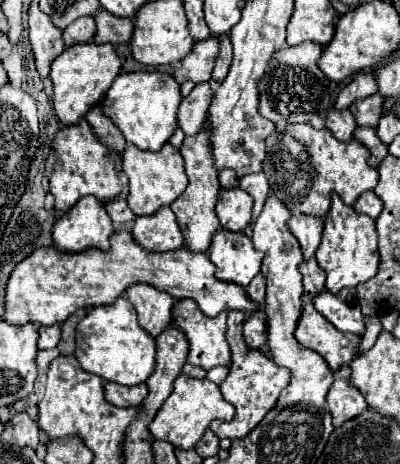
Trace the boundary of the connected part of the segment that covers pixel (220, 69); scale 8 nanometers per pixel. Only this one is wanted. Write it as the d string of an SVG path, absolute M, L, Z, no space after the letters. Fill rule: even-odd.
M222 34L220 36L220 52L218 52L218 58L216 58L216 66L214 66L214 72L212 72L212 78L216 82L222 82L228 74L228 68L230 68L230 62L232 62L232 44L230 44L230 36L228 34Z

